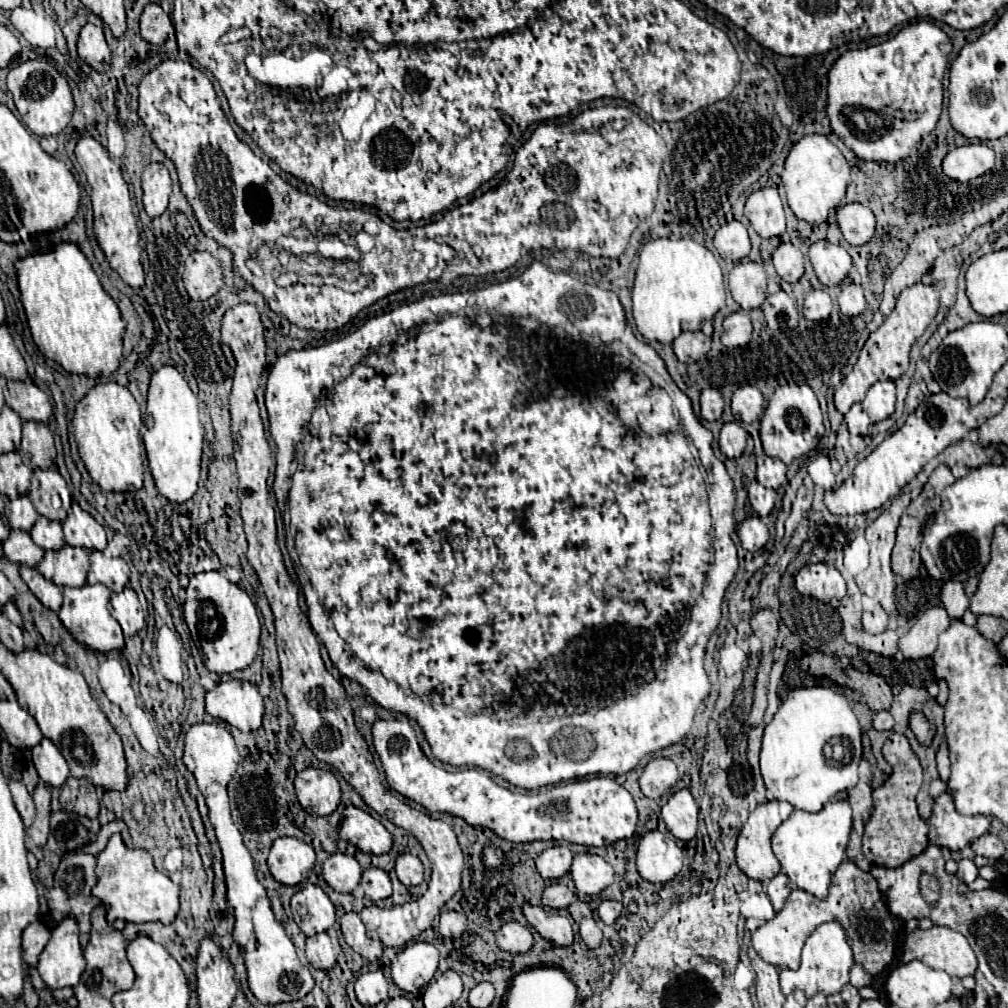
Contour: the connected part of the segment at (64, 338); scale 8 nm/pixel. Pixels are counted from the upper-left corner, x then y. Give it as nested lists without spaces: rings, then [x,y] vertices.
[[[59,242],[45,252],[19,258],[15,270],[27,324],[41,354],[71,374],[113,374],[121,362],[125,320],[83,250],[75,242]]]

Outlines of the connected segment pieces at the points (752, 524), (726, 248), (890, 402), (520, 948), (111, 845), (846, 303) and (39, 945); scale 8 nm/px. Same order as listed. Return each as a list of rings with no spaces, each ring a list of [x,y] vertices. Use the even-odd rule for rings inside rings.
[[[749,516],[745,518],[739,528],[737,528],[737,534],[741,538],[741,546],[745,550],[751,550],[751,552],[757,552],[761,550],[767,540],[769,540],[769,530],[767,526],[761,522],[759,516]]]
[[[737,220],[723,224],[715,232],[715,248],[725,260],[735,262],[735,260],[745,258],[749,254],[749,250],[751,250],[747,228]]]
[[[881,380],[873,384],[863,400],[863,408],[873,422],[885,420],[895,410],[895,384],[891,380]]]
[[[507,922],[499,928],[497,936],[497,946],[507,952],[527,952],[533,946],[533,934],[527,926],[519,922]]]
[[[113,834],[105,846],[105,850],[97,856],[97,884],[93,888],[93,896],[99,898],[107,908],[106,920],[112,925],[115,920],[124,922],[155,922],[161,920],[163,924],[171,924],[175,914],[179,912],[179,886],[169,880],[163,872],[153,866],[153,858],[147,850],[131,850],[123,844],[121,834]]]
[[[861,284],[841,286],[837,302],[845,316],[857,316],[857,314],[865,312],[865,308],[867,308],[867,300],[865,300],[865,292],[863,292]]]
[[[33,922],[23,930],[23,952],[25,952],[23,960],[27,964],[37,964],[39,954],[49,942],[49,936],[51,936],[49,928],[45,928],[41,922]]]

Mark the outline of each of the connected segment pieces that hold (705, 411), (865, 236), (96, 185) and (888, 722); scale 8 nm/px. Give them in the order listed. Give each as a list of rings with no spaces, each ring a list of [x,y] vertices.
[[[707,388],[701,392],[701,416],[707,422],[719,420],[723,414],[723,398],[715,388]]]
[[[845,204],[837,208],[837,224],[841,228],[843,238],[851,246],[861,246],[873,238],[875,232],[875,216],[863,204]]]
[[[81,138],[75,146],[75,156],[93,190],[91,192],[93,214],[95,214],[93,232],[97,236],[97,242],[103,248],[111,268],[119,272],[123,282],[133,288],[141,288],[145,284],[145,274],[143,274],[143,264],[141,264],[139,230],[137,230],[137,220],[133,216],[129,188],[127,188],[127,182],[123,180],[121,168],[109,158],[107,150],[93,138]]]
[[[881,710],[881,712],[875,712],[873,714],[873,728],[875,730],[891,730],[893,728],[893,716],[887,712],[887,710]]]

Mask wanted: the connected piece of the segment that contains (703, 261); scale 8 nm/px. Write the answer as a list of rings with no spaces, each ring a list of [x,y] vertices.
[[[657,238],[643,246],[633,284],[633,318],[643,338],[657,340],[661,344],[671,344],[673,338],[677,338],[683,330],[699,330],[703,320],[711,320],[721,310],[723,304],[725,304],[723,272],[713,252],[707,250],[703,244],[697,244],[691,238],[677,238],[677,240]]]

